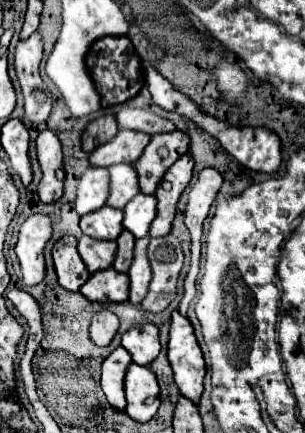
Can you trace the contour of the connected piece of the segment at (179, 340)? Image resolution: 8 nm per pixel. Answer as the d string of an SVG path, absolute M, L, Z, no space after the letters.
M178 311L172 313L170 341L168 341L168 359L174 371L174 381L182 397L192 403L200 403L204 391L204 357L194 337L194 329L186 317Z

